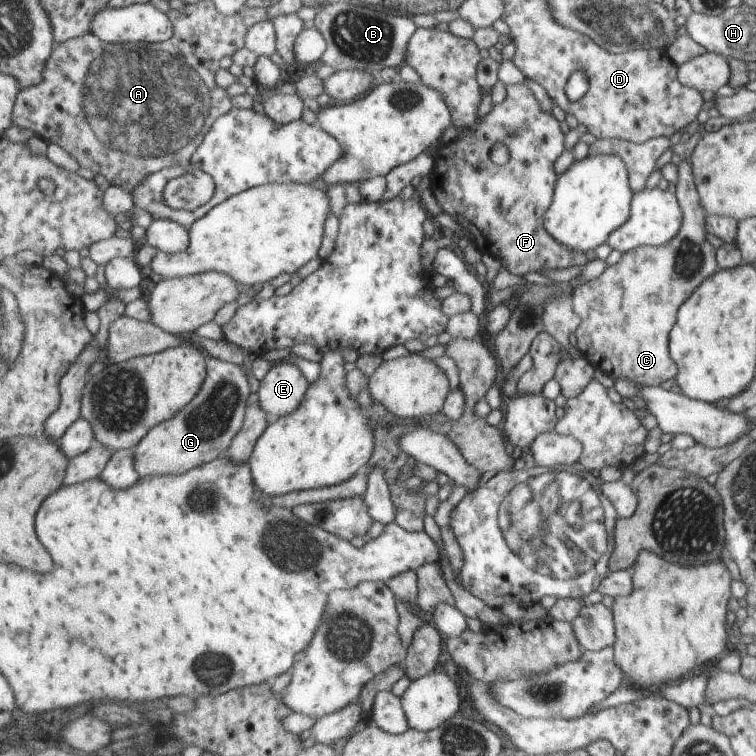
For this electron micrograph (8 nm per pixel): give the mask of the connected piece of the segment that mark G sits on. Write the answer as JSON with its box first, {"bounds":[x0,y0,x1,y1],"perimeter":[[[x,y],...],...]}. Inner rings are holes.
{"bounds":[137,356,252,476],"perimeter":[[[210,356],[210,374],[199,395],[174,418],[153,428],[137,446],[137,467],[141,476],[183,475],[226,456],[247,423],[252,394],[245,368],[231,360]]]}

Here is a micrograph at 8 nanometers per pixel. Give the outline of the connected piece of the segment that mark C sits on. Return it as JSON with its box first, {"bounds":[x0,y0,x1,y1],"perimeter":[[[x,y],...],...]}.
{"bounds":[571,158,718,387],"perimeter":[[[682,158],[681,164],[677,167],[676,196],[684,212],[684,224],[676,238],[657,247],[642,245],[625,252],[617,264],[607,266],[598,278],[578,285],[571,296],[574,312],[581,318],[575,330],[577,347],[595,368],[602,368],[615,380],[618,377],[624,377],[641,385],[657,387],[662,382],[675,378],[678,369],[669,353],[669,334],[676,324],[678,309],[705,279],[716,272],[716,266],[718,266],[716,250],[706,240],[705,208],[700,204],[691,162],[686,162]]]}

